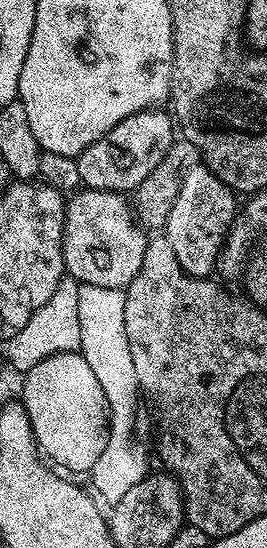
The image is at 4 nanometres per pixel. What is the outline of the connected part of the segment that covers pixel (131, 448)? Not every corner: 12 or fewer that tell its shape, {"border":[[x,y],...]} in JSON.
{"border":[[79,286],[80,353],[110,411],[88,473],[113,505],[148,474],[125,290]]}

